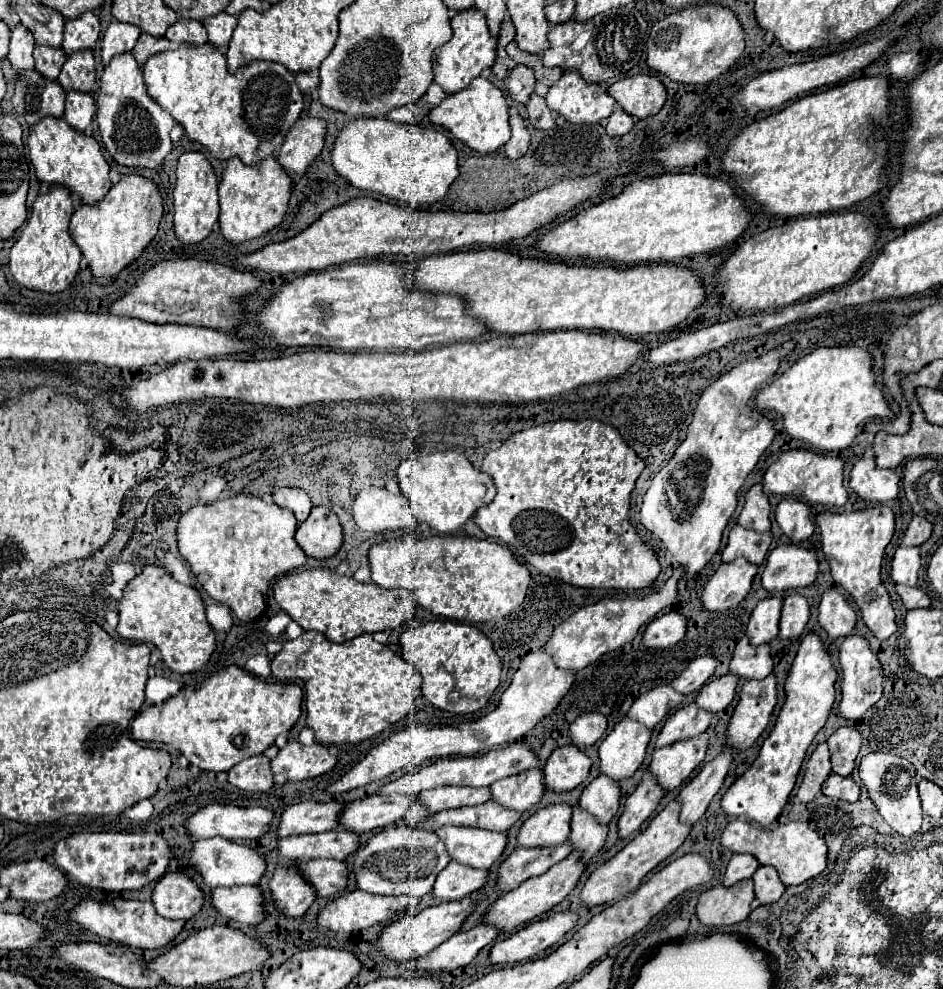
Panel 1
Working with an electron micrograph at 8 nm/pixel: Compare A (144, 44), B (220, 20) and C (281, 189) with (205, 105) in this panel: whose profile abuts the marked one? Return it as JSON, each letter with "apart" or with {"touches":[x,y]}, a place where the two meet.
{"A":{"touches":[156,54]},"B":{"touches":[216,47]},"C":{"touches":[247,164]}}

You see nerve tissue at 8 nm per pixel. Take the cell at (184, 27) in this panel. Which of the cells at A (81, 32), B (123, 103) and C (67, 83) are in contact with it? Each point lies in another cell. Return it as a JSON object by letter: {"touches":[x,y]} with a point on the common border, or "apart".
{"A":"apart","B":"apart","C":"apart"}

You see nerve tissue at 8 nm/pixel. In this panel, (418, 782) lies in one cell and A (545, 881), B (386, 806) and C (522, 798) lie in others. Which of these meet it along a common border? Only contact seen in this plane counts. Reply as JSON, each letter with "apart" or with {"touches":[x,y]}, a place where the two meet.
{"A":"apart","B":{"touches":[397,793]},"C":{"touches":[513,774]}}

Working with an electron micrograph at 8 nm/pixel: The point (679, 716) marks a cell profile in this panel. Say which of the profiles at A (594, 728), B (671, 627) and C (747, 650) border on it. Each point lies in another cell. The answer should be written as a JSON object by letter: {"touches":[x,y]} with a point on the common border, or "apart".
{"A":"apart","B":"apart","C":"apart"}

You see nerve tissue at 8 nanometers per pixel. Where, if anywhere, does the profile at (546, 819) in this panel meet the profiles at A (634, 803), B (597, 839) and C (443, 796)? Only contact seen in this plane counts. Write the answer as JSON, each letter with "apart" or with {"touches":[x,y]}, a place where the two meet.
{"A":"apart","B":{"touches":[569,823]},"C":"apart"}

